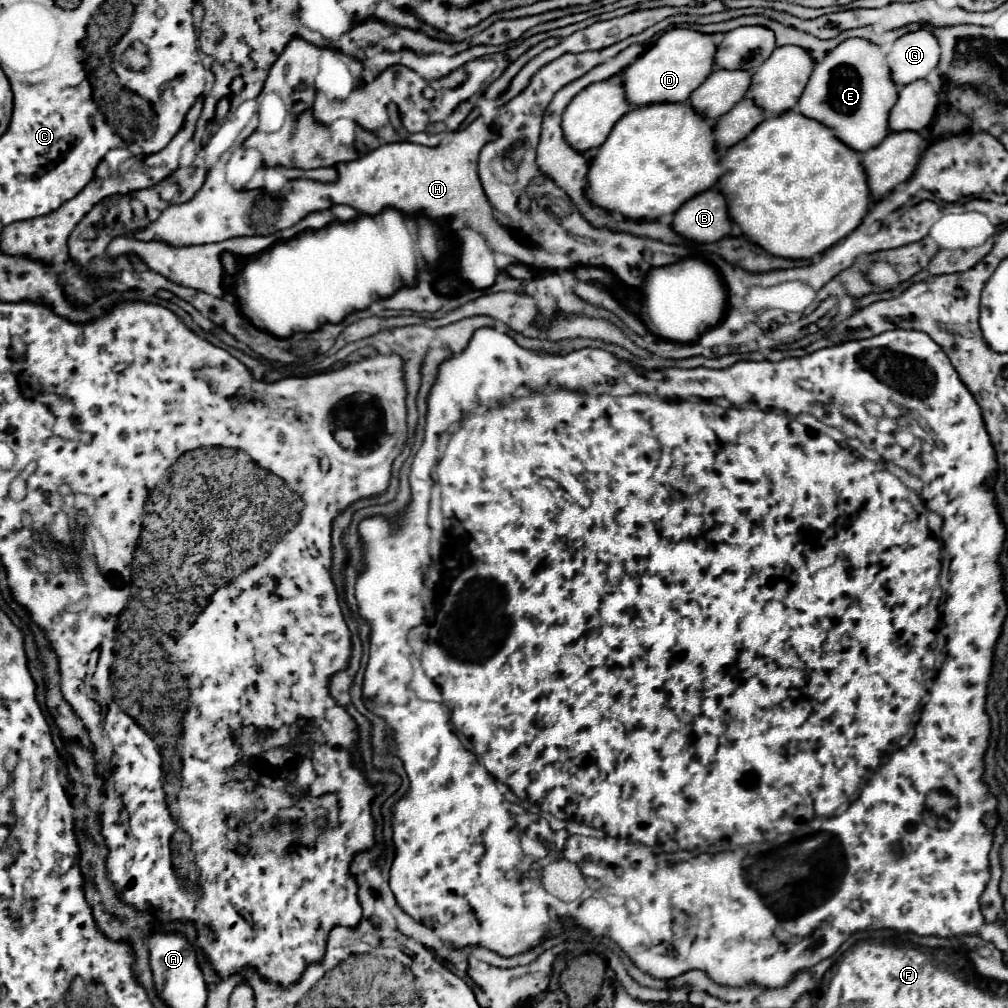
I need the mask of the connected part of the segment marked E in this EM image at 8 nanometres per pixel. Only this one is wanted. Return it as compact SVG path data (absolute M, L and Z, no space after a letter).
M846 39L816 63L810 81L798 101L798 111L836 131L836 137L858 153L874 149L890 133L888 113L898 101L900 87L892 79L880 45L866 39Z

